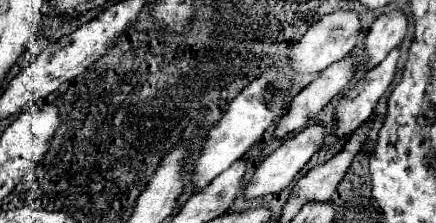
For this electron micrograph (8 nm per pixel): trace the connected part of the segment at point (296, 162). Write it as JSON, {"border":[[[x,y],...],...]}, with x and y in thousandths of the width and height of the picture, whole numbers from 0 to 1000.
{"border":[[[716,552],[697,587],[679,596],[670,623],[651,632],[624,695],[615,695],[596,731],[596,749],[583,776],[583,794],[564,830],[564,883],[569,892],[587,892],[587,883],[610,883],[615,865],[647,857],[674,803],[674,785],[711,722],[711,704],[739,677],[739,659],[743,659],[743,605],[748,605],[748,570],[739,552]]]}

